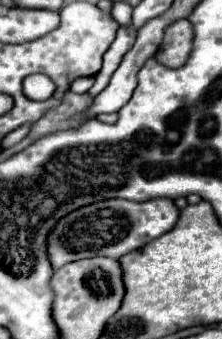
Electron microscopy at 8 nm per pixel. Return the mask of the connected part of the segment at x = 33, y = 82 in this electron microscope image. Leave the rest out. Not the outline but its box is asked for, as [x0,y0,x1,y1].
[24,74,56,102]

